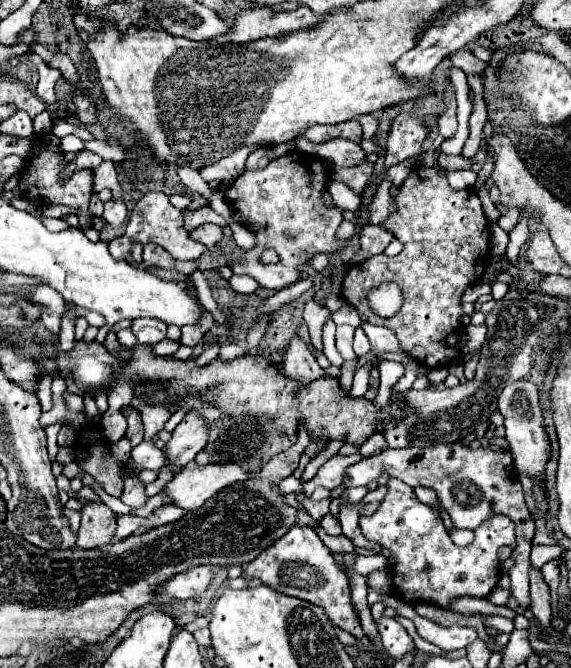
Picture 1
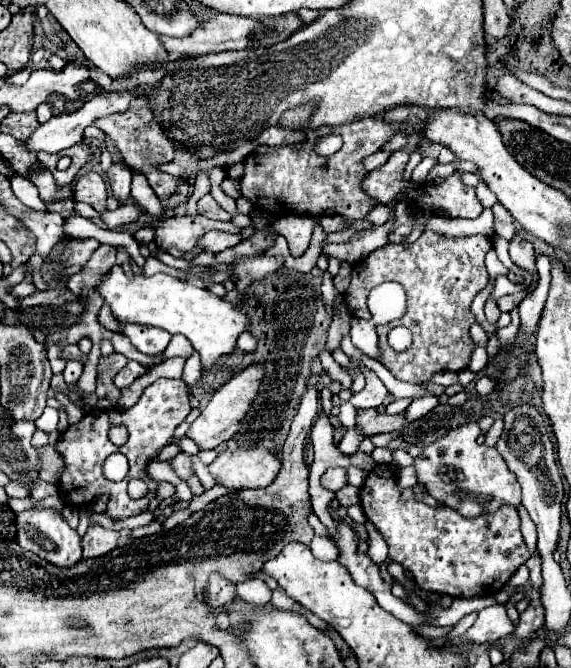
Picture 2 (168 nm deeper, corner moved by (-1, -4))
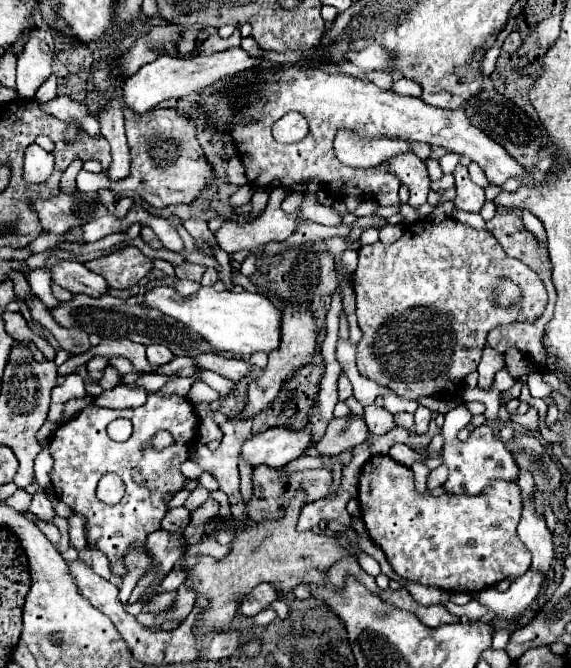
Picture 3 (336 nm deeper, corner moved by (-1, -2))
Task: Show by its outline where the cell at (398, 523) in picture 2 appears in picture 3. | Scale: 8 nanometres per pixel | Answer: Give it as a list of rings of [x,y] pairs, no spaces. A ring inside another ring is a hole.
[[[387,454],[374,455],[362,468],[358,502],[372,542],[384,550],[396,576],[404,580],[446,592],[480,592],[508,576],[522,576],[530,568],[530,552],[516,534],[520,522],[520,492],[516,482],[492,482],[480,496],[442,494],[434,498],[414,492],[414,474],[410,468],[394,462]]]

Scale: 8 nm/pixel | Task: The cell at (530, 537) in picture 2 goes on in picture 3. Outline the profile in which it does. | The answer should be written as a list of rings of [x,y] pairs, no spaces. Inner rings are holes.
[[[520,470],[520,476],[518,476],[518,488],[522,492],[522,498],[528,498],[530,494],[534,494],[534,480],[532,480],[532,474]]]

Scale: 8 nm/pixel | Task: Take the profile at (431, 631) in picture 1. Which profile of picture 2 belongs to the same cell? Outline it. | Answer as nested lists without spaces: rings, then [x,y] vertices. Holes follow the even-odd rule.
[[[494,604],[478,612],[476,624],[464,634],[464,640],[476,644],[494,644],[496,640],[514,632],[514,624],[508,618],[506,606]]]

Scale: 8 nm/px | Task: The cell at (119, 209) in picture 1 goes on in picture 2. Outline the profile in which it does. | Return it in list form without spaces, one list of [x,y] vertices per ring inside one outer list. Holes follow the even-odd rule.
[[[114,162],[108,168],[108,182],[114,192],[114,196],[124,204],[126,198],[130,196],[130,182],[132,182],[132,170],[124,162]]]

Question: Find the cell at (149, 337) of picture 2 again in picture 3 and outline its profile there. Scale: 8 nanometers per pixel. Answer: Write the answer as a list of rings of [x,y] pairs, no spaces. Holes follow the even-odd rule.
[[[160,344],[146,346],[146,356],[148,356],[148,362],[152,366],[162,366],[174,358],[174,354],[166,346],[160,346]]]

